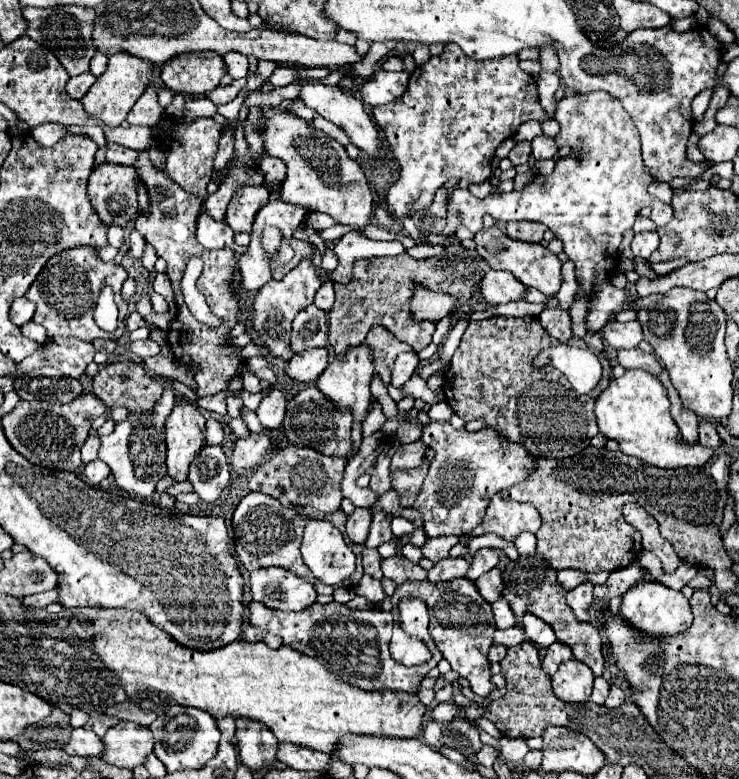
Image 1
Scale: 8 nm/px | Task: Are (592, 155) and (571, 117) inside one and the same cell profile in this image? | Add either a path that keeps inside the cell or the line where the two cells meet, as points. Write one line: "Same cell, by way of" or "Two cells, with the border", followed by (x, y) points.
Same cell, by way of (588, 132)

